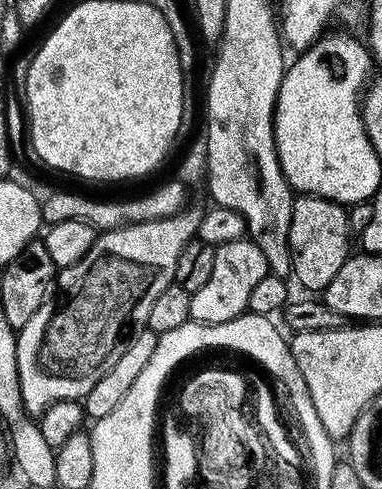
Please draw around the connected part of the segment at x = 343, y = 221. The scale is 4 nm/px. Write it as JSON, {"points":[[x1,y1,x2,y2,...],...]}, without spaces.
{"points":[[298,195,293,202,290,228,290,256,293,259,292,275,311,291,320,293,339,274,339,266,349,259,349,213,346,205,321,196]]}

